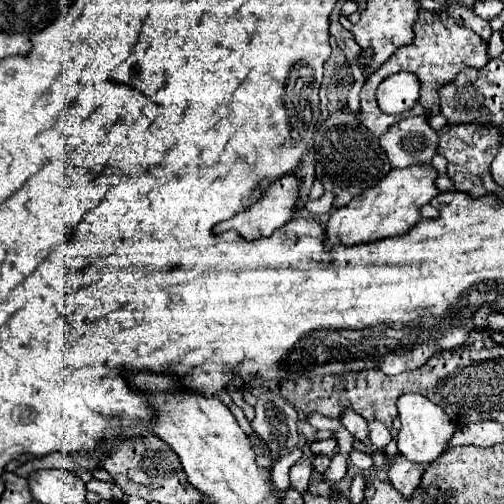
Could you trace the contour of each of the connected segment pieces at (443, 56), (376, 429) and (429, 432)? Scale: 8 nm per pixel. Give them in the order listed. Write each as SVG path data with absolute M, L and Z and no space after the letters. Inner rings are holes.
M421 12L421 18L417 20L415 28L415 38L411 44L397 48L397 52L383 62L371 76L367 76L359 98L361 98L361 108L359 108L359 122L369 128L375 136L381 136L385 132L385 128L391 126L391 122L397 122L401 118L407 116L437 116L439 114L439 96L437 96L437 86L443 82L449 82L457 76L459 70L463 70L465 66L475 66L481 68L489 62L489 42L485 42L481 36L477 36L475 32L469 32L467 28L461 28L453 22L453 18L447 12ZM399 70L409 70L413 74L417 74L423 82L423 90L421 90L421 98L419 104L415 104L409 112L401 114L401 116L387 116L385 112L381 112L377 108L377 100L375 100L375 90L377 86L391 74L399 72Z
M369 422L369 440L375 448L383 450L391 442L391 432L385 424L381 422Z
M406 393L397 401L399 418L401 418L401 430L399 430L399 454L405 456L411 462L433 462L445 448L449 438L455 432L455 422L445 414L445 410L437 404L433 404L429 398L419 393Z

